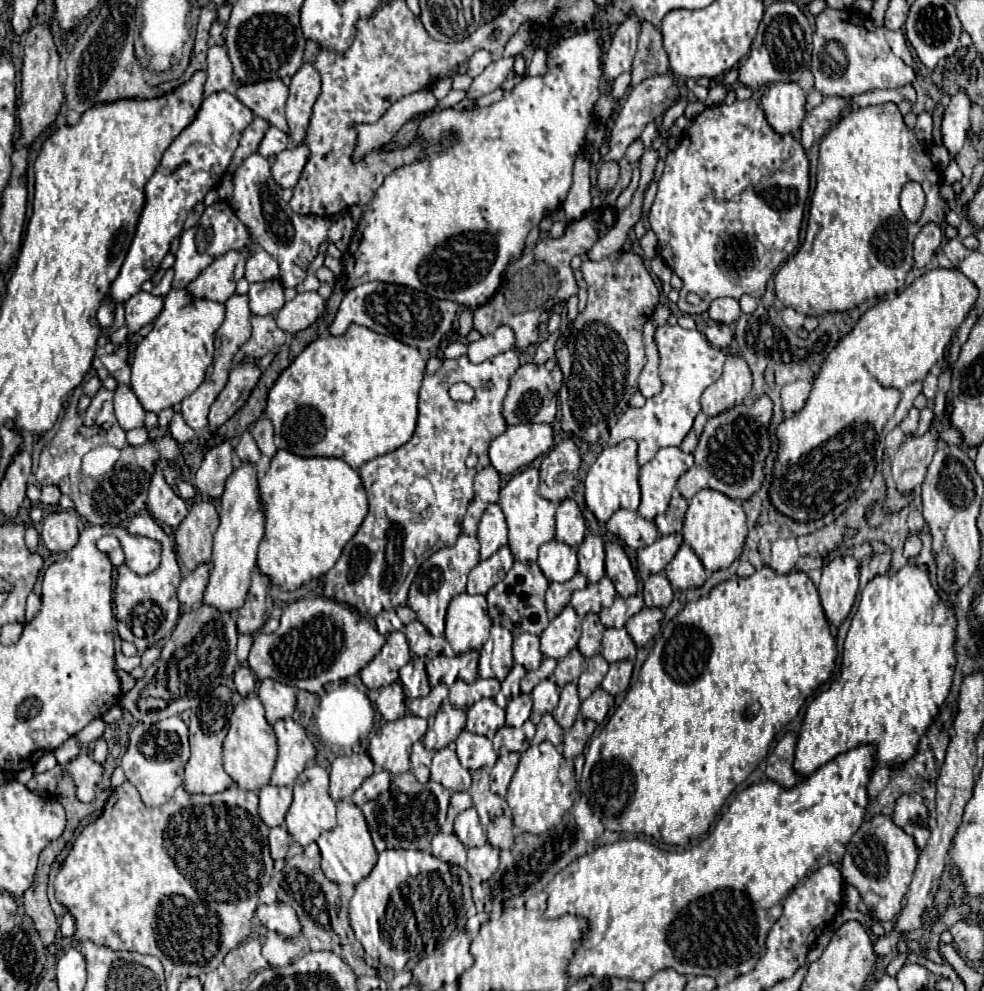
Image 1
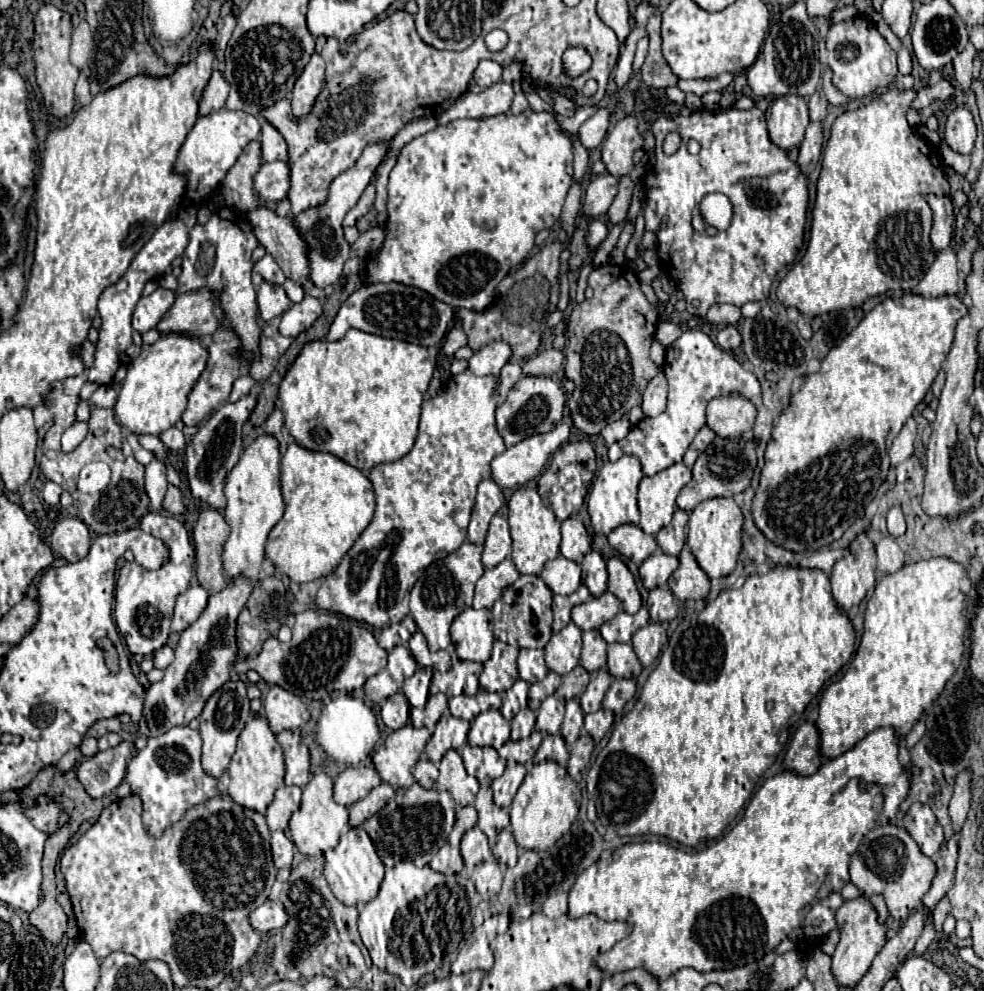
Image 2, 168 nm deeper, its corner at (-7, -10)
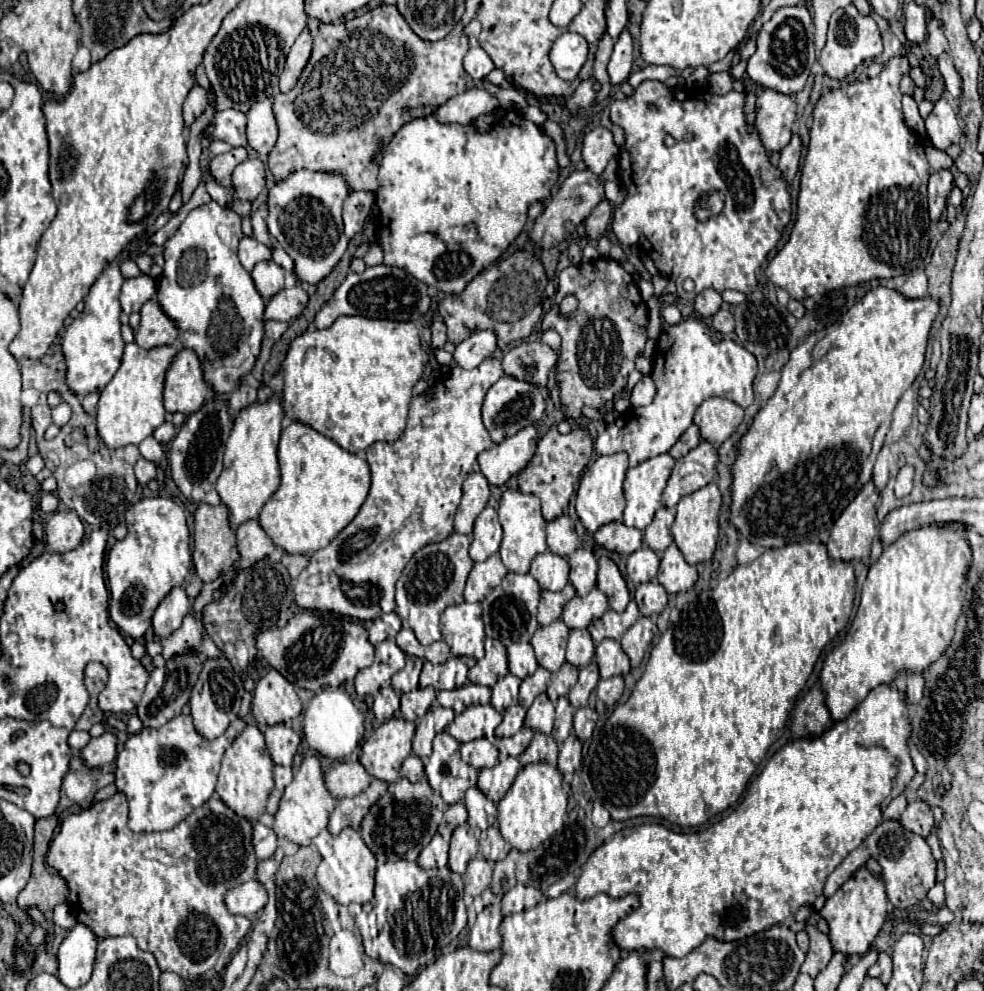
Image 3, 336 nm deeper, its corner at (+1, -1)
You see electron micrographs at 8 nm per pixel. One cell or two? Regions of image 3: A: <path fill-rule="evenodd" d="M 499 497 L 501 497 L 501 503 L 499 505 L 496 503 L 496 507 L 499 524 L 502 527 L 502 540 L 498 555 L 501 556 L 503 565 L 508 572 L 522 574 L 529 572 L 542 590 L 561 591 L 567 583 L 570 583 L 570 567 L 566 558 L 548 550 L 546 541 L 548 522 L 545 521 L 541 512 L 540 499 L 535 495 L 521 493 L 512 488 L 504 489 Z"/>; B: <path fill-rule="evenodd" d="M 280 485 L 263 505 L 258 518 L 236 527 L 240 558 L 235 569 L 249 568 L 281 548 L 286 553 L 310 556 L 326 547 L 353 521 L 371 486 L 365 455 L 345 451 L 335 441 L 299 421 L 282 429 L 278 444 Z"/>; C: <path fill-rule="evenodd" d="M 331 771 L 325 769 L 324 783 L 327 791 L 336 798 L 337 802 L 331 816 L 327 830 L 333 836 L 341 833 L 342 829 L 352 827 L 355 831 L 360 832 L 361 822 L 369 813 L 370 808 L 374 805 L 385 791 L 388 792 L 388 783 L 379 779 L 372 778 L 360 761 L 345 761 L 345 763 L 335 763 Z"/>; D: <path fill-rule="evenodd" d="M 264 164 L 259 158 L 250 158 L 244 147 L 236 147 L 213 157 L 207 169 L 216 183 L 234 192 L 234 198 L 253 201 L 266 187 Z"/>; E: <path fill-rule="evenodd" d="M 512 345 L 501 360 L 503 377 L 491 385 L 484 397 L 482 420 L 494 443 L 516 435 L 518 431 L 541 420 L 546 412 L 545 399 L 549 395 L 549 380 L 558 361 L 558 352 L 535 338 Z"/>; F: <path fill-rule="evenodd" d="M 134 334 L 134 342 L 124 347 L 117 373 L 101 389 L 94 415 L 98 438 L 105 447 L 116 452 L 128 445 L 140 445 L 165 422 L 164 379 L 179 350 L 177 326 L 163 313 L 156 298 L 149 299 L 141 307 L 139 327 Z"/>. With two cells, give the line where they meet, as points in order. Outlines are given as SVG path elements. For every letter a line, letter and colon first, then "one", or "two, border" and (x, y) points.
A: two, border (547, 550), (540, 552), (530, 561), (529, 571)
B: two, border (258, 518), (260, 526), (276, 547)
C: two, border (372, 778), (368, 785), (358, 794), (342, 797), (337, 800)
D: two, border (248, 156), (231, 173), (232, 189)
E: two, border (503, 374), (508, 374), (514, 378), (547, 389)
F: two, border (133, 342), (143, 348), (165, 344), (176, 346)

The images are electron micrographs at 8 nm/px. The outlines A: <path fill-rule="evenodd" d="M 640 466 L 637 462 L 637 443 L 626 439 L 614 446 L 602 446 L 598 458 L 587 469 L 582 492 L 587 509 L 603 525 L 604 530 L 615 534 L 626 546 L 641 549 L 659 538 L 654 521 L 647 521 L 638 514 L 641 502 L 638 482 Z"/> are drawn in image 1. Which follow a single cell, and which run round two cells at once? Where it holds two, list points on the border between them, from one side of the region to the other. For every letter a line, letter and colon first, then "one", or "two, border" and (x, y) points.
A: two, border (636, 511), (621, 507), (602, 524)

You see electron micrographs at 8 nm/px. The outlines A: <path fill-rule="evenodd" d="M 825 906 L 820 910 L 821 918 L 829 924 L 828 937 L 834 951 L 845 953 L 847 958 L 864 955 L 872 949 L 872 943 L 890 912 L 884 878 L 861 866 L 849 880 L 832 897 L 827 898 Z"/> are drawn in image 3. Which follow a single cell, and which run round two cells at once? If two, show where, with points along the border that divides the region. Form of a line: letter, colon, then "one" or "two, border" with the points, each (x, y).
A: one

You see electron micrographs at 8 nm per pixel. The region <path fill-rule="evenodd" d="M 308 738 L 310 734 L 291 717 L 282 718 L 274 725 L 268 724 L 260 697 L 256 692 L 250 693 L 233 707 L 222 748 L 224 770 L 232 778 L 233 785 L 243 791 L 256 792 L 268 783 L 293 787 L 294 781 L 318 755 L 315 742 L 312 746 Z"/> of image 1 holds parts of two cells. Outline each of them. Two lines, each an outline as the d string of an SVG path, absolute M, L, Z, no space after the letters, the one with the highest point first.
M256 692L250 693L242 702L233 707L222 748L224 770L232 778L233 785L243 791L256 792L270 783L276 759L277 736L274 727L266 721L260 697Z
M282 718L282 720L275 722L273 727L277 736L277 759L269 784L273 784L273 786L293 787L294 781L298 779L298 776L306 769L306 766L315 761L318 750L315 742L312 746L312 742L308 740L308 738L311 738L310 734L306 732L301 724L294 721L293 718Z

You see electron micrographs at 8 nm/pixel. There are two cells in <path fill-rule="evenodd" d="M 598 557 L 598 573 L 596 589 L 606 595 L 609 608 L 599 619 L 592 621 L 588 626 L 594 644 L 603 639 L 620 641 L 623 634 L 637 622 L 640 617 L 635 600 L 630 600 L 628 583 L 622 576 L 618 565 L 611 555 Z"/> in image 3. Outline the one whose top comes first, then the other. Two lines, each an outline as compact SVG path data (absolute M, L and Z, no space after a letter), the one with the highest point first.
M601 555L598 557L596 589L606 595L610 609L621 613L625 611L630 602L628 583L611 555L605 555L609 557L602 557Z
M630 600L625 611L621 613L607 608L603 616L592 621L588 626L588 631L591 634L591 639L594 641L594 644L601 643L603 639L620 641L623 638L623 634L637 622L639 617L640 612L635 600Z

